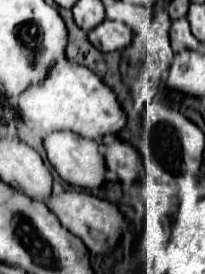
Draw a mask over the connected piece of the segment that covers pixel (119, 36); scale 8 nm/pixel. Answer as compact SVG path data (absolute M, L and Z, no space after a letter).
M105 19L101 25L97 25L93 31L89 31L89 41L103 53L111 51L123 51L133 41L133 31L121 23Z

